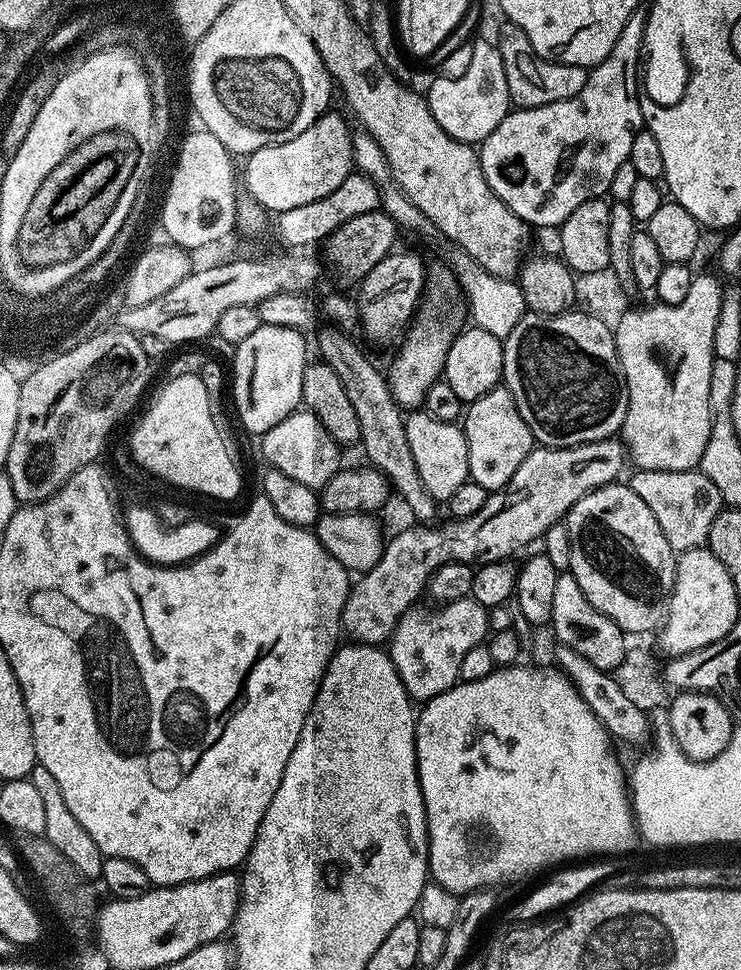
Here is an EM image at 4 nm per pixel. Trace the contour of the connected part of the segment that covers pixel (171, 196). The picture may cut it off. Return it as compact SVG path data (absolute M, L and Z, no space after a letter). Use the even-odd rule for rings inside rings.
M214 134L192 136L192 140L184 144L184 160L180 160L180 168L174 170L171 187L164 193L158 212L158 219L164 223L171 243L197 250L223 236L233 235L238 172L232 169L232 160L226 146L222 146Z

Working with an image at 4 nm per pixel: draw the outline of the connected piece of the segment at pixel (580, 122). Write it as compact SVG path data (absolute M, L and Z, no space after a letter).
M644 6L636 8L634 14L626 18L626 26L622 26L622 34L618 34L614 50L610 50L603 62L589 71L586 86L582 86L574 98L537 108L509 111L508 116L502 118L502 122L498 122L494 131L479 145L482 174L489 178L504 176L502 195L511 212L525 218L540 216L542 227L559 229L566 218L582 206L582 202L601 199L607 193L610 182L614 182L618 166L629 163L634 136L645 127L640 109L638 69L642 64L644 27L648 20L648 8Z

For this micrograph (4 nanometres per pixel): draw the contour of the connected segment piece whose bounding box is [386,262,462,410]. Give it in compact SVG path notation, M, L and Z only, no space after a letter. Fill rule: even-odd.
M438 262L426 272L424 295L412 317L406 331L404 341L392 360L392 365L386 368L388 388L401 409L416 410L421 407L426 398L426 390L441 379L446 366L446 354L452 343L456 341L456 303L461 303L460 285L456 283L456 275L444 262Z

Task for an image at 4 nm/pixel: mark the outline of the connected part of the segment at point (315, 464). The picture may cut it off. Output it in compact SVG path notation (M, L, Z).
M297 410L282 418L278 426L259 437L258 444L261 454L269 460L267 463L271 467L282 470L282 474L317 490L322 490L326 482L330 482L330 478L334 478L334 474L342 467L341 445L330 438L330 434L326 434L326 426L322 426L322 422L318 422L318 418L314 418L314 414L307 410Z

